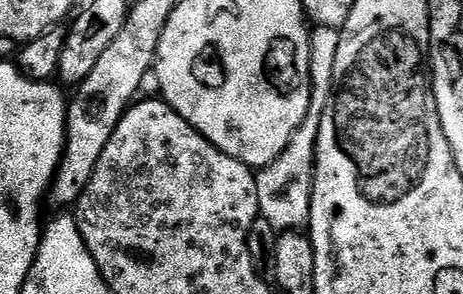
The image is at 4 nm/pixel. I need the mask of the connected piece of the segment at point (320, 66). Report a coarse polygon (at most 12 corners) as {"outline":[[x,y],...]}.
{"outline":[[337,29],[310,35],[310,106],[257,171],[258,212],[278,232],[310,220],[314,149],[332,97]]}

